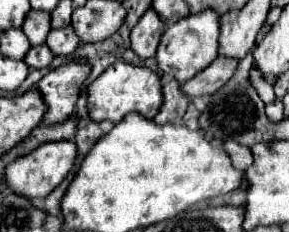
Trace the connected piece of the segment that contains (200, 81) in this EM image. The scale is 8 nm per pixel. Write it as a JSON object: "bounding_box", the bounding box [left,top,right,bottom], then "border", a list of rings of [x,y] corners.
{"bounding_box":[183,56,239,98],"border":[[[217,56],[205,72],[199,72],[193,76],[193,80],[187,80],[183,84],[183,92],[189,98],[203,96],[203,94],[213,94],[219,88],[223,88],[229,82],[229,76],[233,76],[239,60],[229,60],[229,56]]]}

